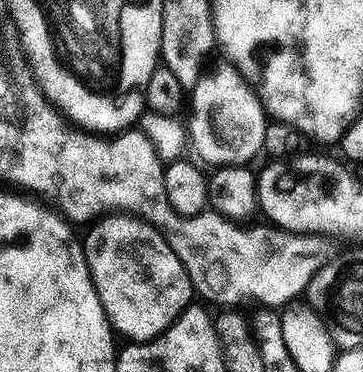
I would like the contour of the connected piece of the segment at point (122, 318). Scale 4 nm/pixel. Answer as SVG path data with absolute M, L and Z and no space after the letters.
M112 212L90 223L87 238L82 239L83 254L95 285L101 308L116 335L124 334L131 342L148 342L165 332L177 321L186 306L192 305L191 281L181 260L168 248L162 234L138 216L126 212Z

